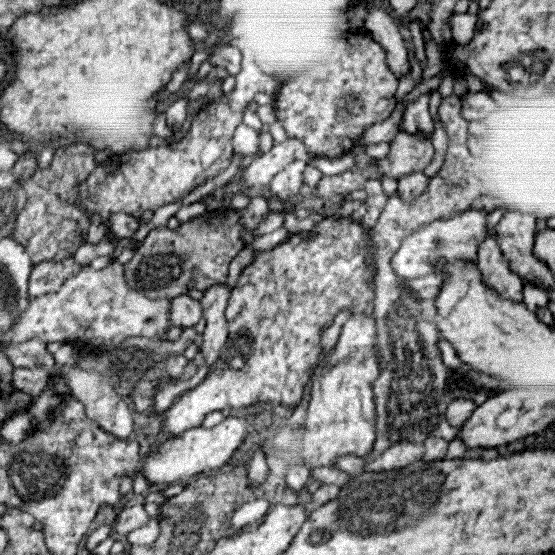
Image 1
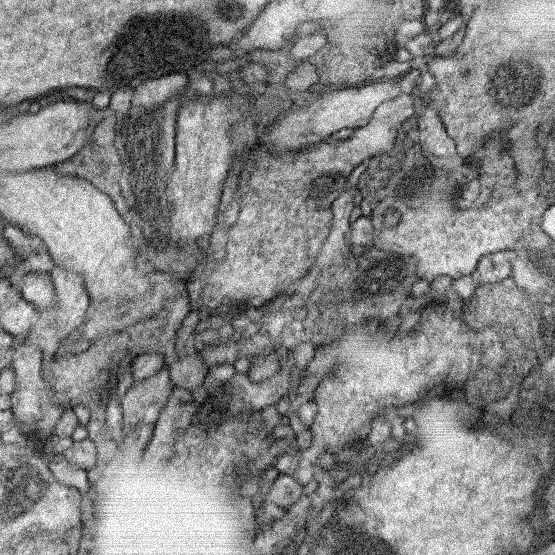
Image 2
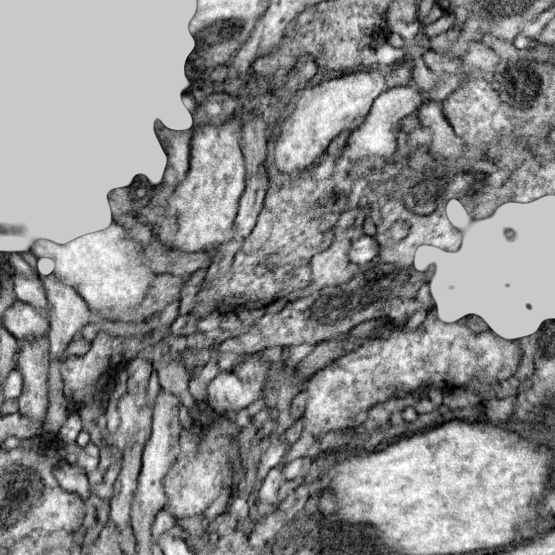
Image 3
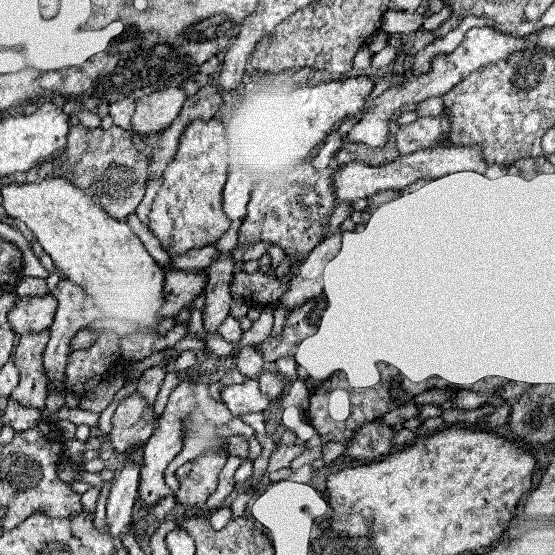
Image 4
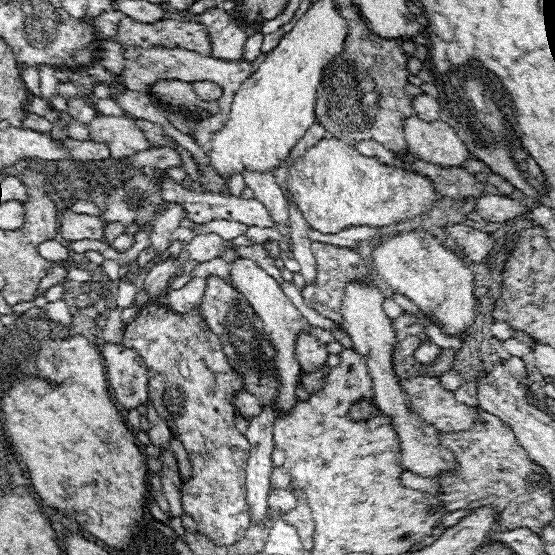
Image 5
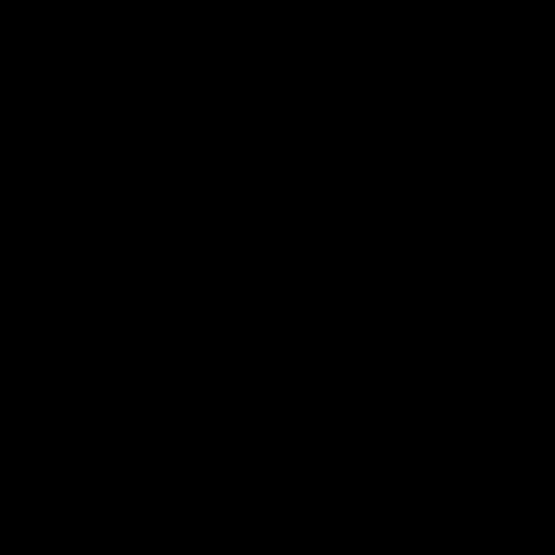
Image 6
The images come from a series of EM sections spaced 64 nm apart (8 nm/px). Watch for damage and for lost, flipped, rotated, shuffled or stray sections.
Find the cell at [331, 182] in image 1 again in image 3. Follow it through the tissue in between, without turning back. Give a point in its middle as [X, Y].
[317, 318]

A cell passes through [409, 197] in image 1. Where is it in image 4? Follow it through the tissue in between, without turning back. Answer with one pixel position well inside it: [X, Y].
[149, 386]

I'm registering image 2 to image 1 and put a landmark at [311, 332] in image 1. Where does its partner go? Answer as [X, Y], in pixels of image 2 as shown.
[235, 219]

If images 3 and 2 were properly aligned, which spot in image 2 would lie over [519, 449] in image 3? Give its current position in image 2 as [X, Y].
[508, 461]

